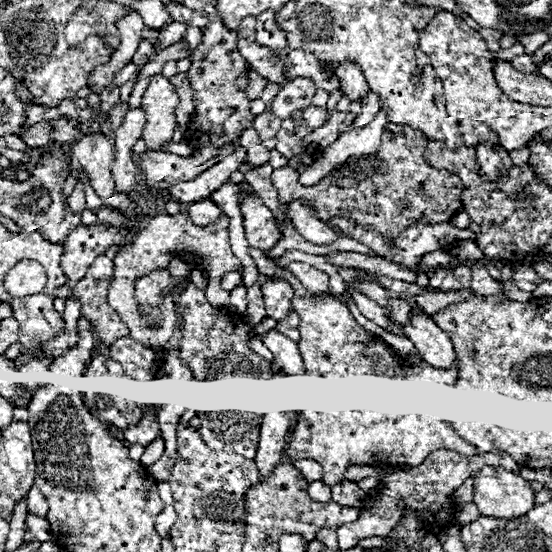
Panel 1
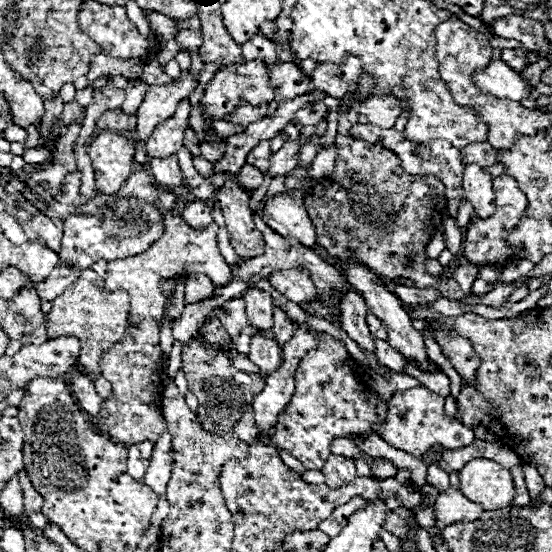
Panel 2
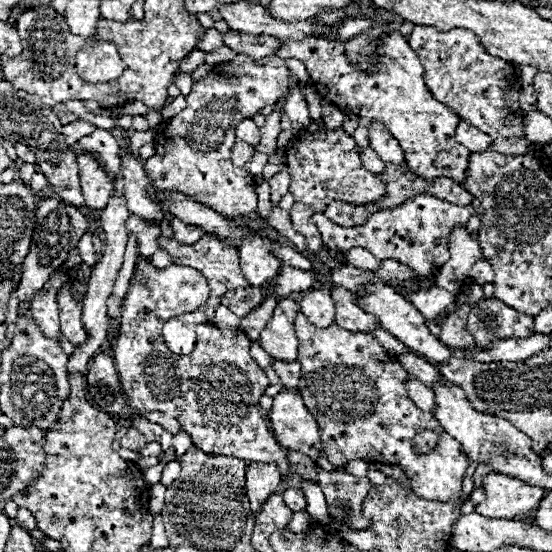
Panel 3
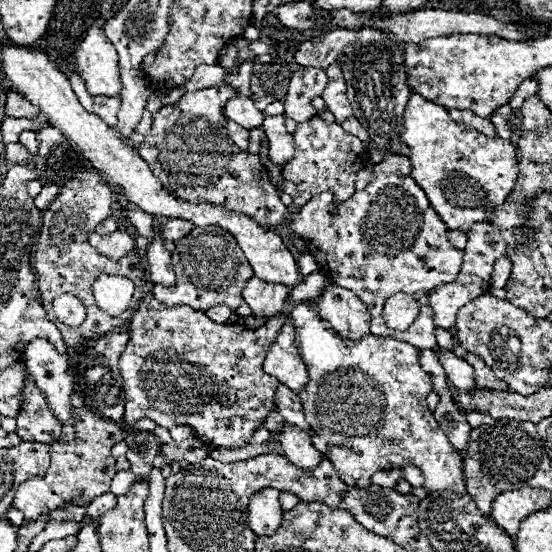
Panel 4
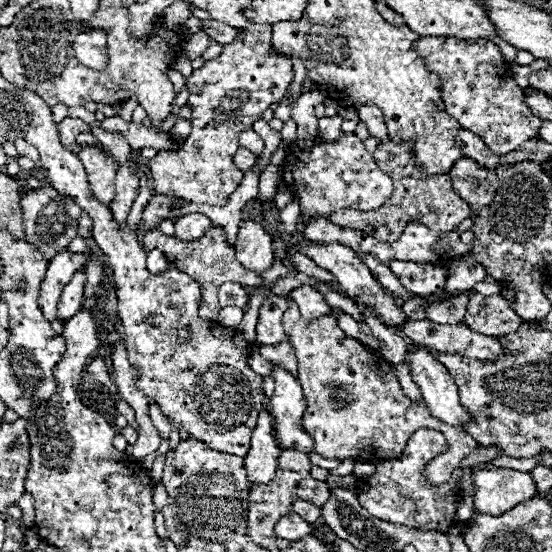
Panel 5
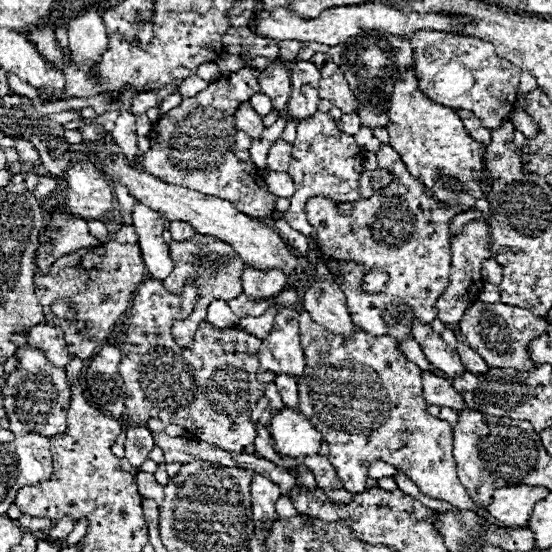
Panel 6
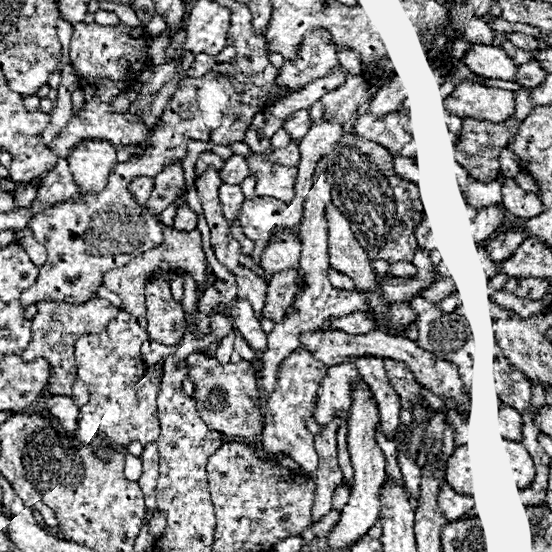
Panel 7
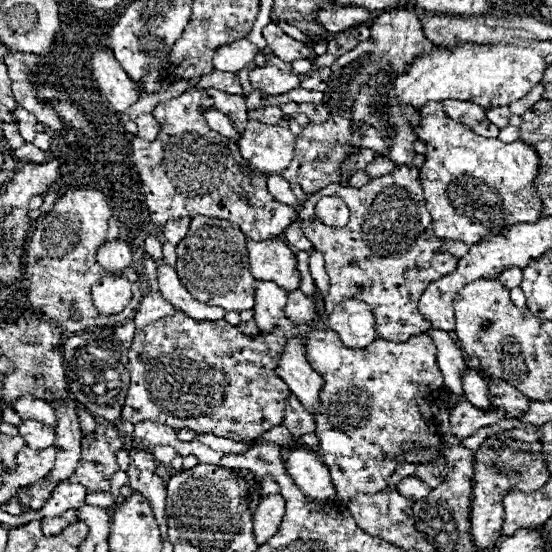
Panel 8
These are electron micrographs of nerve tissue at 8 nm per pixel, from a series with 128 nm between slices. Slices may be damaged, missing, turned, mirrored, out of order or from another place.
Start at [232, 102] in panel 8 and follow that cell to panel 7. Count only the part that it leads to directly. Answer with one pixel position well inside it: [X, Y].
[237, 168]

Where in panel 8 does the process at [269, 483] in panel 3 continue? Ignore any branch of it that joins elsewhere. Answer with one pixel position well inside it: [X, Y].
[269, 514]

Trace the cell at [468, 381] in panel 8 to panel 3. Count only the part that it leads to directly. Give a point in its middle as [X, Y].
[402, 320]

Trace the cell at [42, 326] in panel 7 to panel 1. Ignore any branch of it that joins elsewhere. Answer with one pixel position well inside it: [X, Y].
[92, 290]

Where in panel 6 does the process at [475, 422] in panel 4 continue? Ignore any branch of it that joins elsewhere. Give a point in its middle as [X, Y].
[438, 391]

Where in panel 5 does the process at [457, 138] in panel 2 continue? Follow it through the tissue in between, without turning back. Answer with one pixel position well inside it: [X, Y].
[357, 58]

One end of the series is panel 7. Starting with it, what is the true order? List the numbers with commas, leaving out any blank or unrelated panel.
7, 2, 1, 5, 3, 6, 4, 8

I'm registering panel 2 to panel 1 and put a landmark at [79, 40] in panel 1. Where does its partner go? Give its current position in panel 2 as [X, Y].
[87, 45]

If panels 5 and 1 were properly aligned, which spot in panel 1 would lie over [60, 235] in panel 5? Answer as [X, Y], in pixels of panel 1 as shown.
[69, 229]

